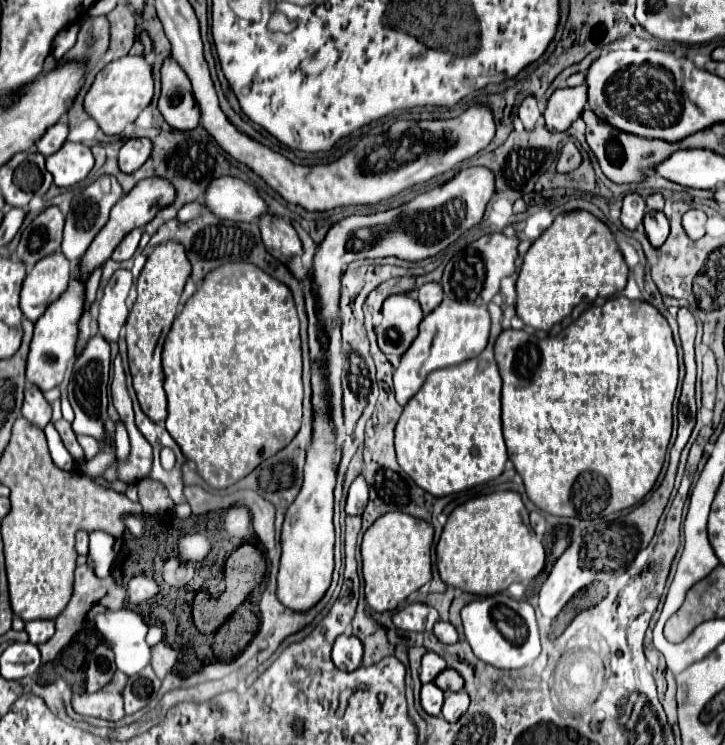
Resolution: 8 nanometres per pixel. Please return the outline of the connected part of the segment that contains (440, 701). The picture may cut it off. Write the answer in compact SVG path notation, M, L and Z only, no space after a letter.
M426 683L422 685L422 707L428 715L440 715L442 705L444 705L444 693L436 683Z

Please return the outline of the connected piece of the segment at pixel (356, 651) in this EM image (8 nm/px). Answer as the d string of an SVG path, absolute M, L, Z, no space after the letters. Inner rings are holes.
M340 635L332 647L332 661L342 671L354 671L362 661L362 643L354 635Z

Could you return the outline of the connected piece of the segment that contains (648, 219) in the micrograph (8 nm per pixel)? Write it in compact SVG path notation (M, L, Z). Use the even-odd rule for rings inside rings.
M648 211L644 217L644 227L646 227L646 235L648 235L652 247L660 247L670 233L668 219L660 211Z

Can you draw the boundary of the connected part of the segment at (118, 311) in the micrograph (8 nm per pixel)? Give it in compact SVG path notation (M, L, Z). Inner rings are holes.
M118 269L112 279L108 281L104 295L100 299L100 315L98 315L98 327L100 335L106 341L118 341L120 329L126 323L128 307L126 297L132 287L132 273L126 269Z

